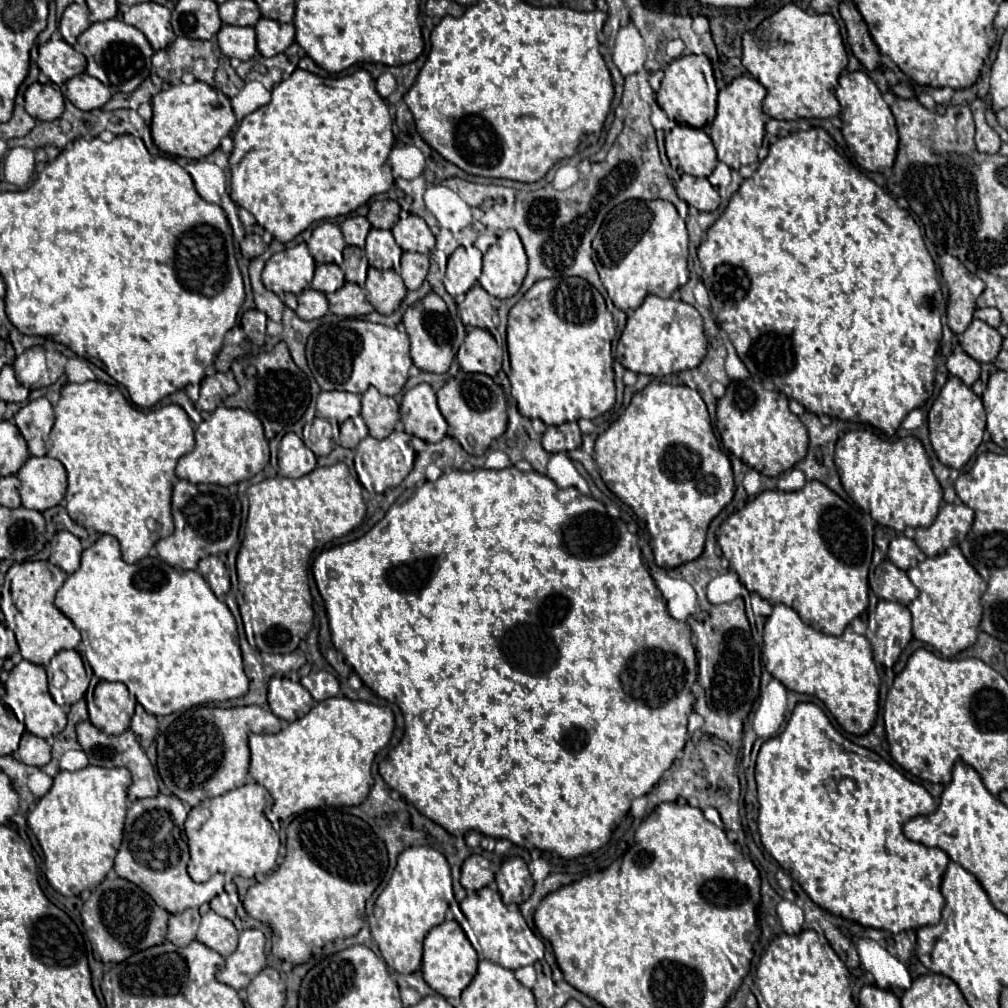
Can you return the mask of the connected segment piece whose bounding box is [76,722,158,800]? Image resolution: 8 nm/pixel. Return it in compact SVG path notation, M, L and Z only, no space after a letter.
M82 722L78 724L78 742L82 746L82 750L86 752L90 764L94 766L106 766L106 768L114 768L114 766L124 766L130 770L132 774L132 784L128 788L128 800L138 800L138 798L150 798L158 794L158 782L154 776L154 768L150 764L150 760L146 758L144 748L138 744L136 736L132 730L126 730L118 736L108 736L104 732L100 732L96 726L92 726L90 722Z

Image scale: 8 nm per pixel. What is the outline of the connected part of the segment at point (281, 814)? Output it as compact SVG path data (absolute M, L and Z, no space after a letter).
M344 696L328 698L316 704L304 718L292 722L286 730L278 734L252 734L248 740L250 746L250 776L264 786L274 798L274 806L266 816L278 832L283 846L286 845L287 826L292 820L307 810L328 806L358 806L364 802L374 784L370 768L374 756L390 742L394 732L394 714L386 706L368 704L362 700L350 700Z

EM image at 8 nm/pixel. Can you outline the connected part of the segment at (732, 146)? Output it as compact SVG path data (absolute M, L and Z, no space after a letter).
M748 74L734 78L724 90L718 92L718 114L708 130L708 136L716 146L718 160L728 164L732 170L758 162L758 148L762 146L764 120L766 120L762 112L764 96L766 96L764 86Z

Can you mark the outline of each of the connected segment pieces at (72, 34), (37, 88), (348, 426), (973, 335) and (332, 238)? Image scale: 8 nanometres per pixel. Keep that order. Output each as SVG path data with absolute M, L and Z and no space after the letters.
M70 4L62 18L60 18L60 34L64 36L64 40L68 44L76 44L76 38L90 26L90 20L88 20L88 10L78 6L78 4Z
M32 84L26 94L26 112L36 120L56 120L64 112L64 96L50 84Z
M360 416L348 418L346 422L340 424L340 446L344 448L356 448L360 440L368 436L368 428Z
M972 320L966 332L962 334L962 348L980 364L990 364L996 360L1002 350L1002 336L996 328L988 326L982 320Z
M324 222L314 228L308 250L318 264L342 264L342 250L346 242L336 224Z

